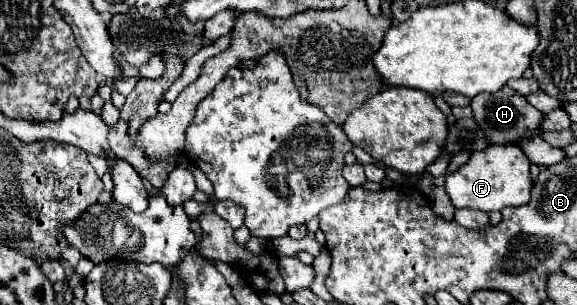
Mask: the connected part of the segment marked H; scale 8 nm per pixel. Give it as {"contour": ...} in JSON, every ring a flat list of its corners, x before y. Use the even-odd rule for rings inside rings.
{"contour":[[508,85,502,87,500,91,496,91,496,93,480,93,480,95,476,95,472,99,470,107,474,111,476,123,486,131,488,143,492,143,492,145,518,143,520,139,526,137,526,133,538,131,540,119,544,119,544,115,540,115,540,111,536,111,522,95,512,91]]}

